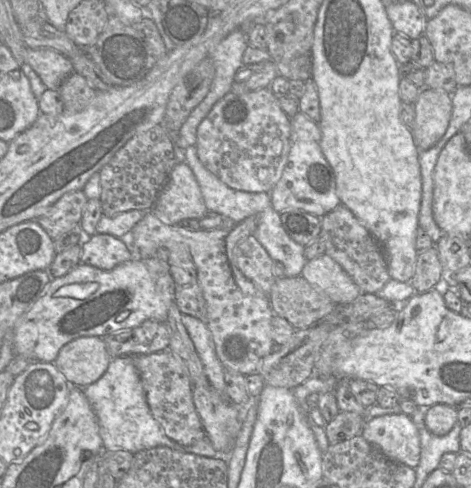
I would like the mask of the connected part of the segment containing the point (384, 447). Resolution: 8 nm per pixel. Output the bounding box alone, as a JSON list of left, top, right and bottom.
[361,413,420,468]

